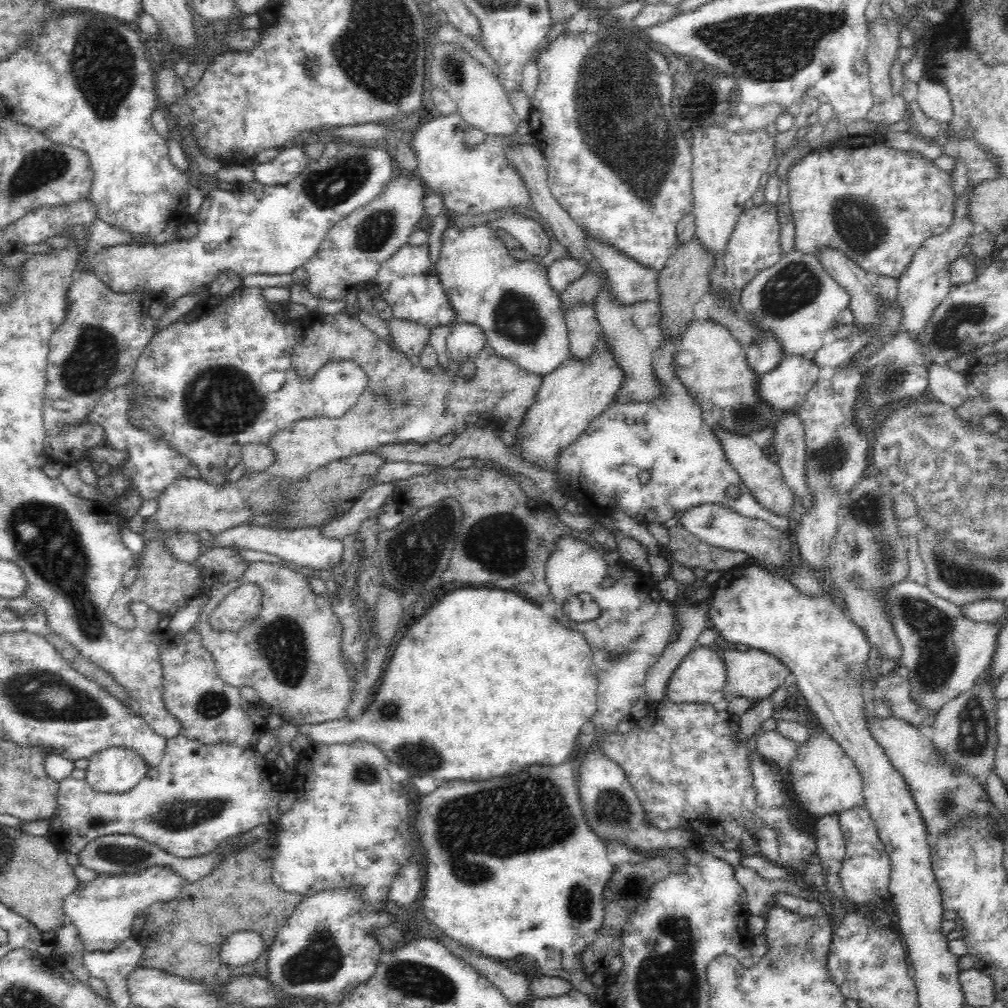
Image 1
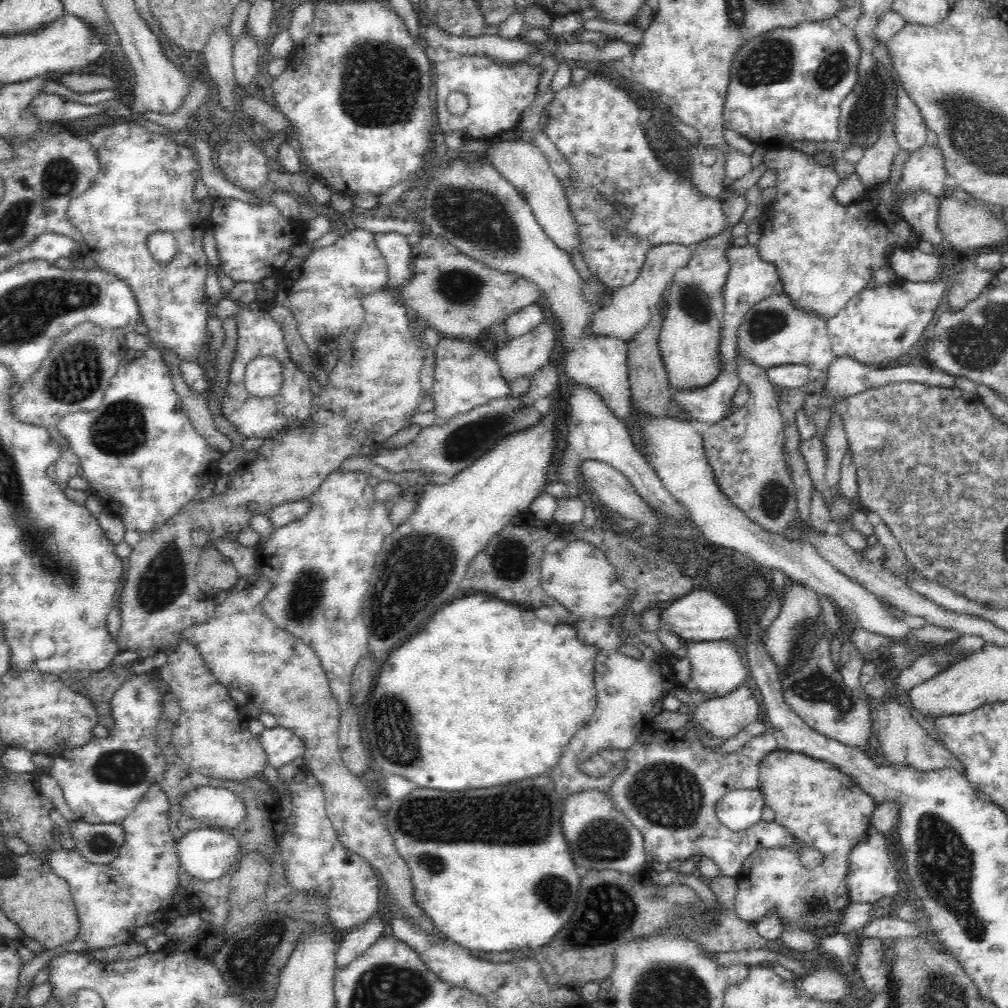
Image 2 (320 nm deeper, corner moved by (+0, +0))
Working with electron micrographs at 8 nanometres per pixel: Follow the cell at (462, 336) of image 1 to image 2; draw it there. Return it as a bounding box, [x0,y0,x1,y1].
[431,336,510,425]

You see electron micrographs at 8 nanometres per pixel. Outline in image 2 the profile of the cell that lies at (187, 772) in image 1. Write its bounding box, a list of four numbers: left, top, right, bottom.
[181,786,245,831]

